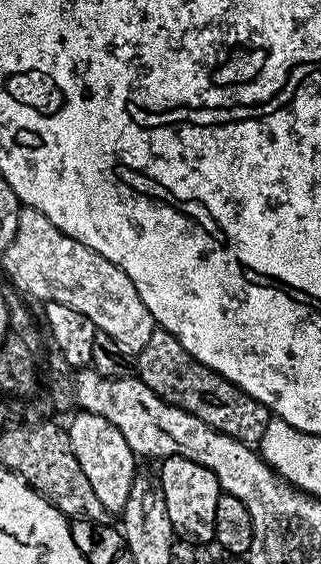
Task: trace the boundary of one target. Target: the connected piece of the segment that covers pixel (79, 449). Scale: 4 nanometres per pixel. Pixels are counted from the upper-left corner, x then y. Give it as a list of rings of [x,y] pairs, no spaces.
[[[80,410],[74,415],[76,416],[71,423],[68,422],[67,428],[79,467],[82,468],[83,475],[90,480],[99,503],[107,508],[111,515],[119,515],[126,506],[131,483],[137,474],[137,467],[135,467],[137,456],[131,451],[131,447],[127,445],[119,429],[107,422],[103,416],[85,410]]]

